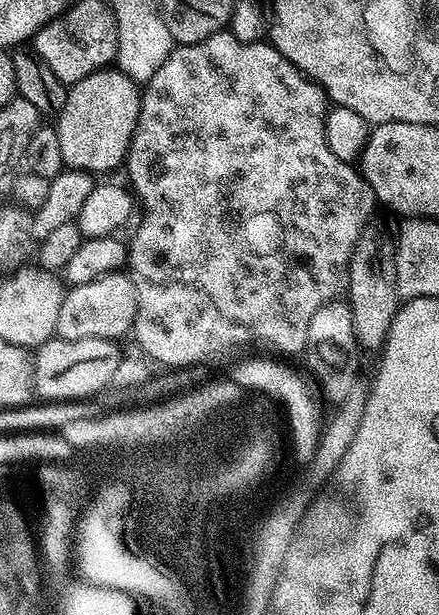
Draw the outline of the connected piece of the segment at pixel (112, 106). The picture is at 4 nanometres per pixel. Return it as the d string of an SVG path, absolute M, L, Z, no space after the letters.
M119 69L95 71L90 73L90 77L82 77L82 81L71 84L66 101L54 119L65 168L97 173L96 171L112 171L119 163L121 166L128 158L128 146L136 132L141 94L136 80Z

